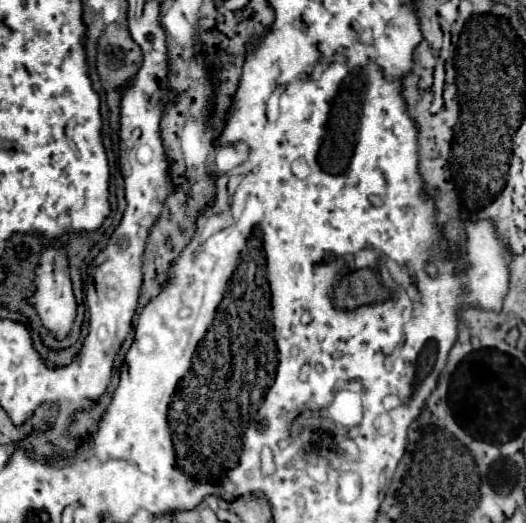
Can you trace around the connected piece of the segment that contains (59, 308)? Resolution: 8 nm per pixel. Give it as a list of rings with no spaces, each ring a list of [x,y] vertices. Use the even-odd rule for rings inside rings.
[[[48,248],[44,252],[40,268],[36,272],[36,296],[30,302],[38,310],[38,316],[42,318],[44,326],[50,328],[58,338],[62,338],[70,330],[74,316],[76,316],[76,300],[72,294],[72,284],[70,284],[68,272],[66,272],[66,258],[64,258],[64,254],[60,254],[60,250]]]

